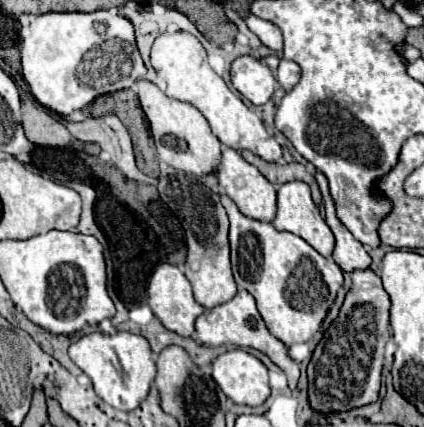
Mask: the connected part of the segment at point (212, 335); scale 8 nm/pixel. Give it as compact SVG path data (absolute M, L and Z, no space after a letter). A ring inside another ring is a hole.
M237 291L237 295L227 301L227 303L221 303L213 309L207 309L203 311L197 321L195 321L195 331L197 331L197 339L203 343L203 345L209 345L209 347L219 347L219 345L235 345L235 347L253 347L253 349L259 349L263 353L269 355L269 359L279 365L287 379L289 379L289 387L295 389L297 387L297 381L299 381L299 363L293 361L289 357L289 351L287 351L287 345L281 343L277 337L273 337L269 333L269 329L265 327L257 307L255 307L255 299L251 293L247 291Z

